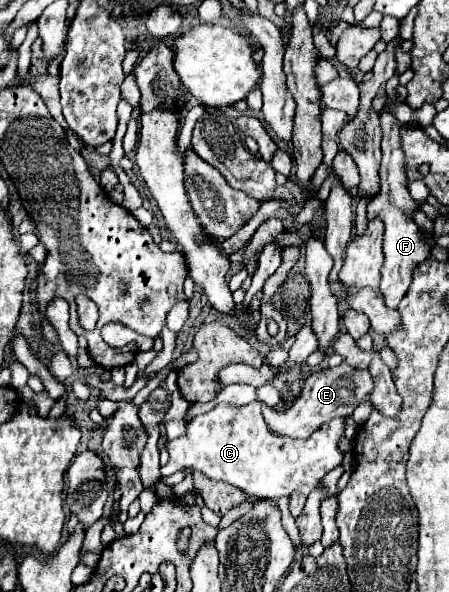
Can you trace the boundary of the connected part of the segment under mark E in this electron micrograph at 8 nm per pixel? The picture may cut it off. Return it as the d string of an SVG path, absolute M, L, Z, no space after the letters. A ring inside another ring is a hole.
M342 362L336 368L324 368L324 370L310 374L302 386L298 400L290 408L286 408L284 412L278 412L278 410L264 404L262 414L264 414L266 426L272 434L286 436L286 438L308 438L326 420L350 416L356 406L370 400L370 392L372 392L372 376L370 376L368 368L356 370L356 368L346 366Z

